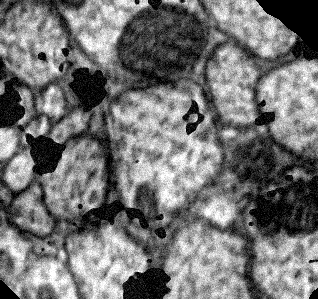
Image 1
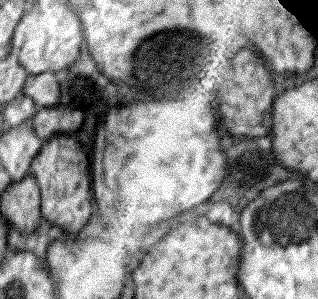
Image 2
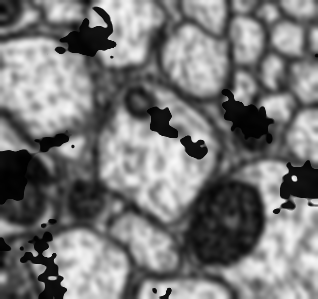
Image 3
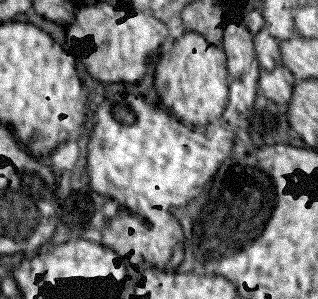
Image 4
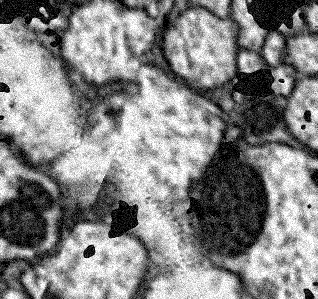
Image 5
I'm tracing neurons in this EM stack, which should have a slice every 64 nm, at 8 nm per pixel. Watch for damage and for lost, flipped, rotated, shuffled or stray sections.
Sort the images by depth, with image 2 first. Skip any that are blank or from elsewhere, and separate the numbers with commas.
2, 3, 4, 1, 5

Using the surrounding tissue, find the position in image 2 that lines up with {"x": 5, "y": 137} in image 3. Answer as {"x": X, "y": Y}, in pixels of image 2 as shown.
{"x": 253, "y": 259}

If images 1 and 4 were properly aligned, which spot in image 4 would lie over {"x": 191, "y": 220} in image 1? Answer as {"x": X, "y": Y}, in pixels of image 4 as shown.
{"x": 80, "y": 130}

